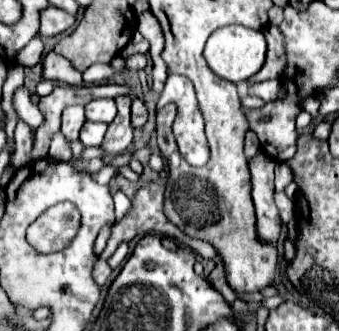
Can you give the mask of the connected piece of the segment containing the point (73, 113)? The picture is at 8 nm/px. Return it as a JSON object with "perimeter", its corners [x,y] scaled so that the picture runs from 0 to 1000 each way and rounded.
{"perimeter":[[[206,317],[183,341],[183,402],[195,408],[201,426],[224,426],[230,402],[254,366],[248,347],[248,317]]]}

